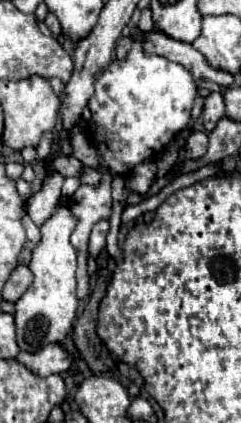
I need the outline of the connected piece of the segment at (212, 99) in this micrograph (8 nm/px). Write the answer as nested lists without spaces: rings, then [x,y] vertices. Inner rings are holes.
[[[211,92],[205,98],[203,104],[203,122],[205,122],[205,132],[211,132],[213,126],[217,124],[219,118],[225,116],[225,104],[223,104],[223,96],[221,92]]]

